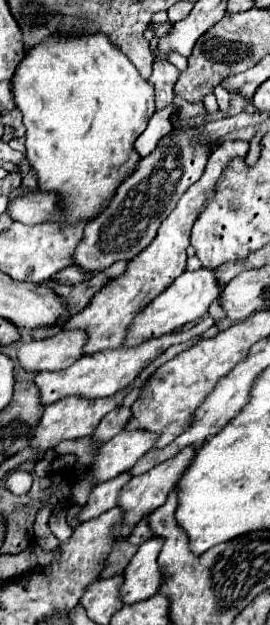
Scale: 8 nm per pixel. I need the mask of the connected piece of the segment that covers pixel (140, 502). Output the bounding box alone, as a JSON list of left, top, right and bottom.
[118,444,200,526]

